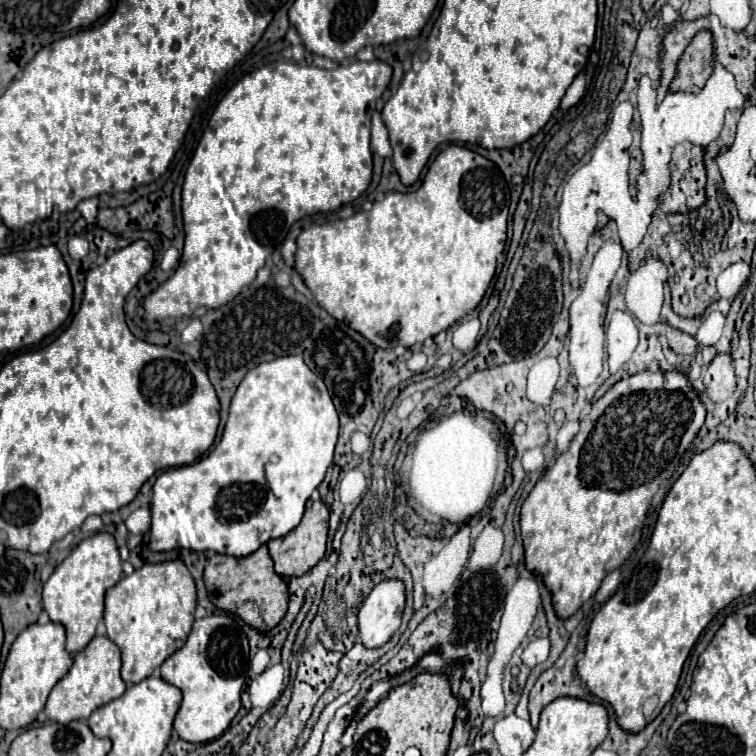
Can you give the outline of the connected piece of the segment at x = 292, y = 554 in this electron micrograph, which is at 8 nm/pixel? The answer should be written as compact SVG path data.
M308 500L302 522L286 536L268 542L268 550L274 560L276 574L280 574L282 578L290 578L290 576L302 576L310 568L314 568L324 558L326 534L328 534L328 508L326 508L326 504L322 500L318 500L318 502Z

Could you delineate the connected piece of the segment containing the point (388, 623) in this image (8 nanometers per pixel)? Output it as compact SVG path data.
M384 580L372 588L358 610L358 638L366 648L384 646L400 628L404 612L402 580Z

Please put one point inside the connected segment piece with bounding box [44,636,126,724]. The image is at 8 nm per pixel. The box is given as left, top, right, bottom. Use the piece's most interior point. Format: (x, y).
(94, 678)

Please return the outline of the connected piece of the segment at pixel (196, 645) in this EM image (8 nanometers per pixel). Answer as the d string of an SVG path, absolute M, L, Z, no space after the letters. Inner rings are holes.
M208 614L194 620L184 646L160 666L162 678L182 690L182 706L174 718L174 730L180 738L196 744L210 742L224 734L240 710L242 686L248 680L250 648L244 622L230 614Z

